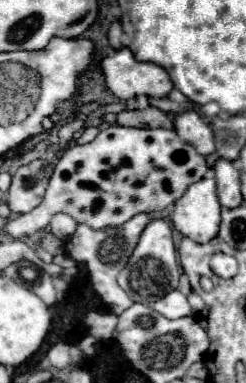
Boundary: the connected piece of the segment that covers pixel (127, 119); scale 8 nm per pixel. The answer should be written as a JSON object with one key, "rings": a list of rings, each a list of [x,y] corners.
{"rings":[[[147,107],[143,111],[121,111],[117,115],[117,123],[127,125],[127,127],[165,127],[165,129],[173,129],[171,115],[167,115],[167,113],[163,113],[155,107]]]}

